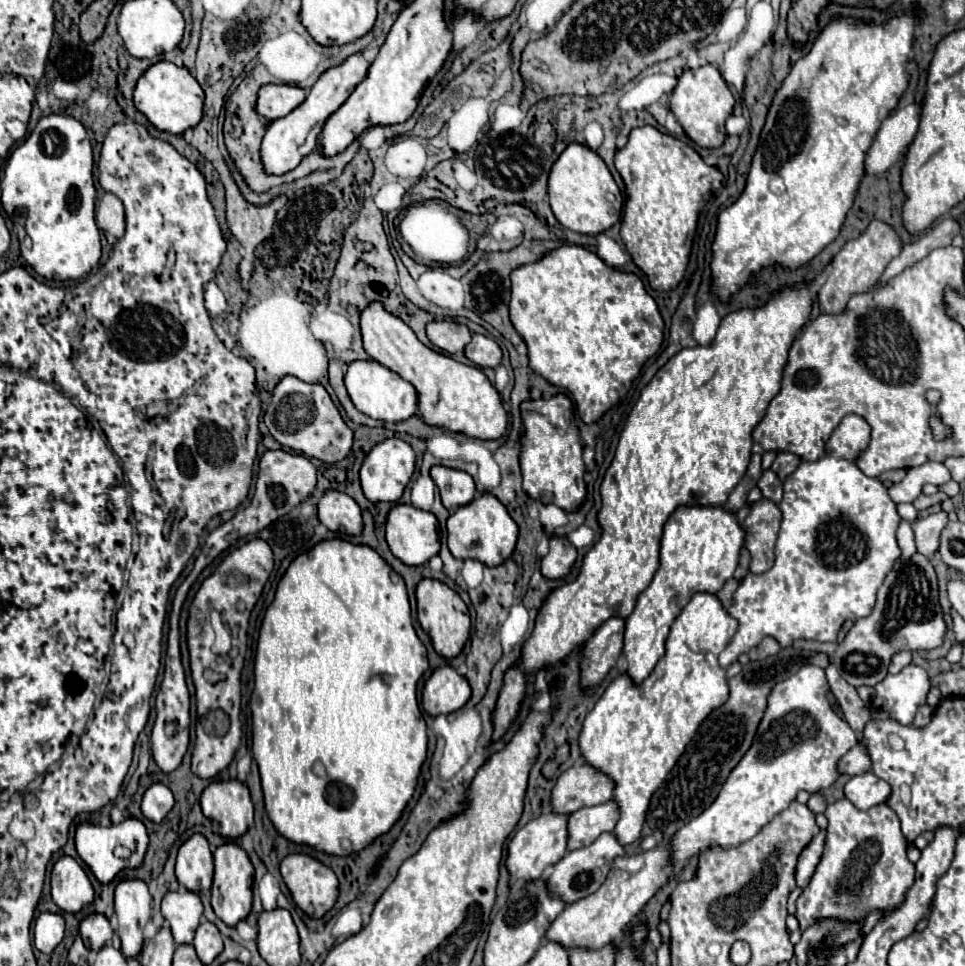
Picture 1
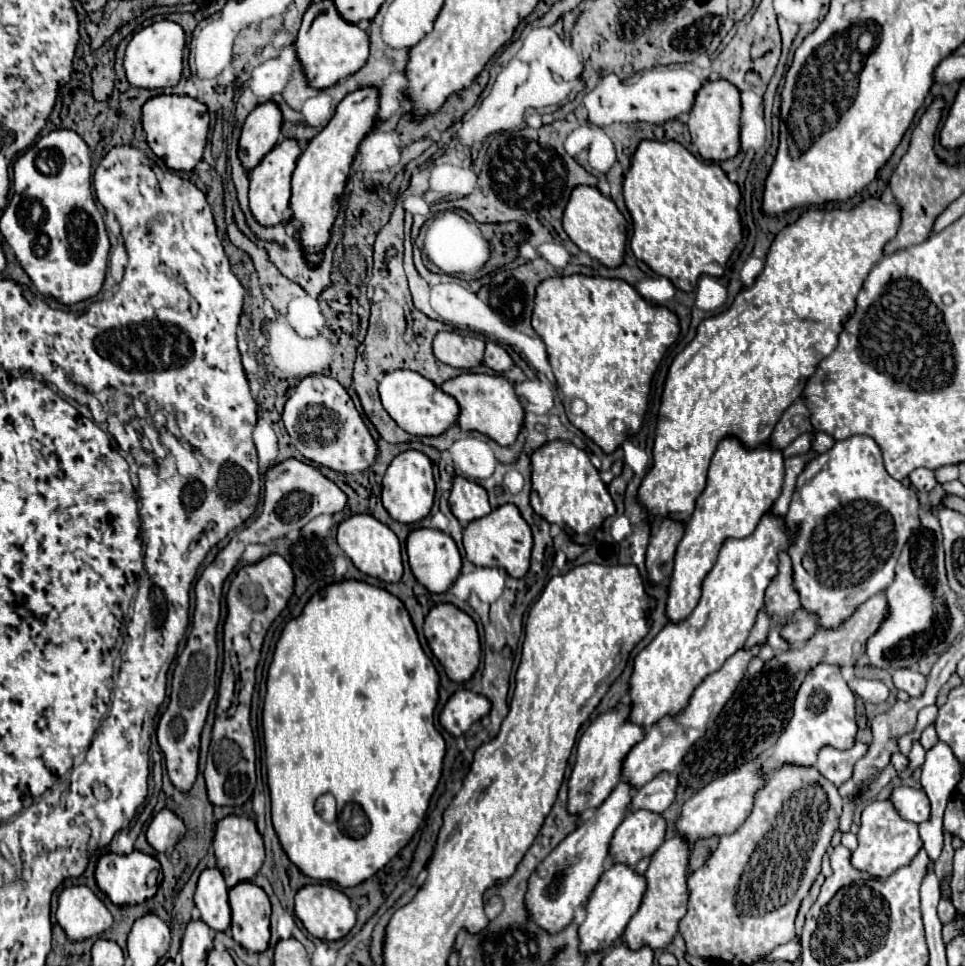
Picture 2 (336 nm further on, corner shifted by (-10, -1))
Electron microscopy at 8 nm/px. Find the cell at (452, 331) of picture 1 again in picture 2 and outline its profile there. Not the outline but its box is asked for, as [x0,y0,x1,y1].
[433,331,485,369]

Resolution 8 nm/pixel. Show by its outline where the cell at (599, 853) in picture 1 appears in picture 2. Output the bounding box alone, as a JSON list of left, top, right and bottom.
[611,809,667,865]

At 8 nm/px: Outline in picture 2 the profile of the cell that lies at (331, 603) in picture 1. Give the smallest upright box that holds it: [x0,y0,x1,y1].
[263,581,445,887]

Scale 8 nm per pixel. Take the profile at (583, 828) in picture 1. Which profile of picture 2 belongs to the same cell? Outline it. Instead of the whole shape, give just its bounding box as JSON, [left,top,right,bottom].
[629,773,679,813]

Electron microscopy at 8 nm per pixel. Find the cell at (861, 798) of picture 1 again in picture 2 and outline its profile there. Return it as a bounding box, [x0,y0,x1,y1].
[891,787,931,823]

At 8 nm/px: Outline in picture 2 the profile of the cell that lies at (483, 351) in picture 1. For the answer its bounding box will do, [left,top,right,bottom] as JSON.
[483,341,513,373]

